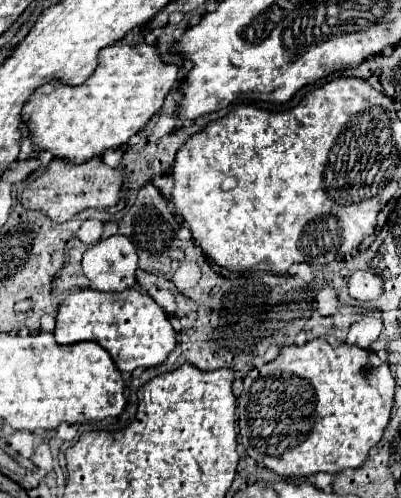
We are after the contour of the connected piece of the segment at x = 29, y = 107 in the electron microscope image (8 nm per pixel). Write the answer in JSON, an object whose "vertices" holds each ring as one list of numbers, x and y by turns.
{"vertices":[[115,42,101,50,95,72,81,86,49,82,37,88,25,102,21,120,39,150,49,150,55,158,81,164,105,150,123,146,133,134,143,130,163,106,175,80,177,66,161,62,155,46]]}

